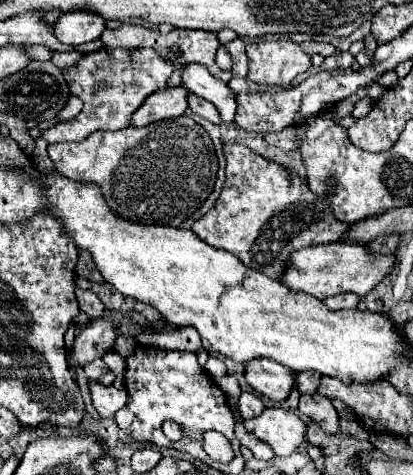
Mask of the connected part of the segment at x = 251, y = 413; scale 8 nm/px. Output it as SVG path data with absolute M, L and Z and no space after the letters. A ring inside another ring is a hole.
M241 393L239 397L239 413L243 419L253 419L257 415L261 415L263 411L263 401L253 395L253 393Z

